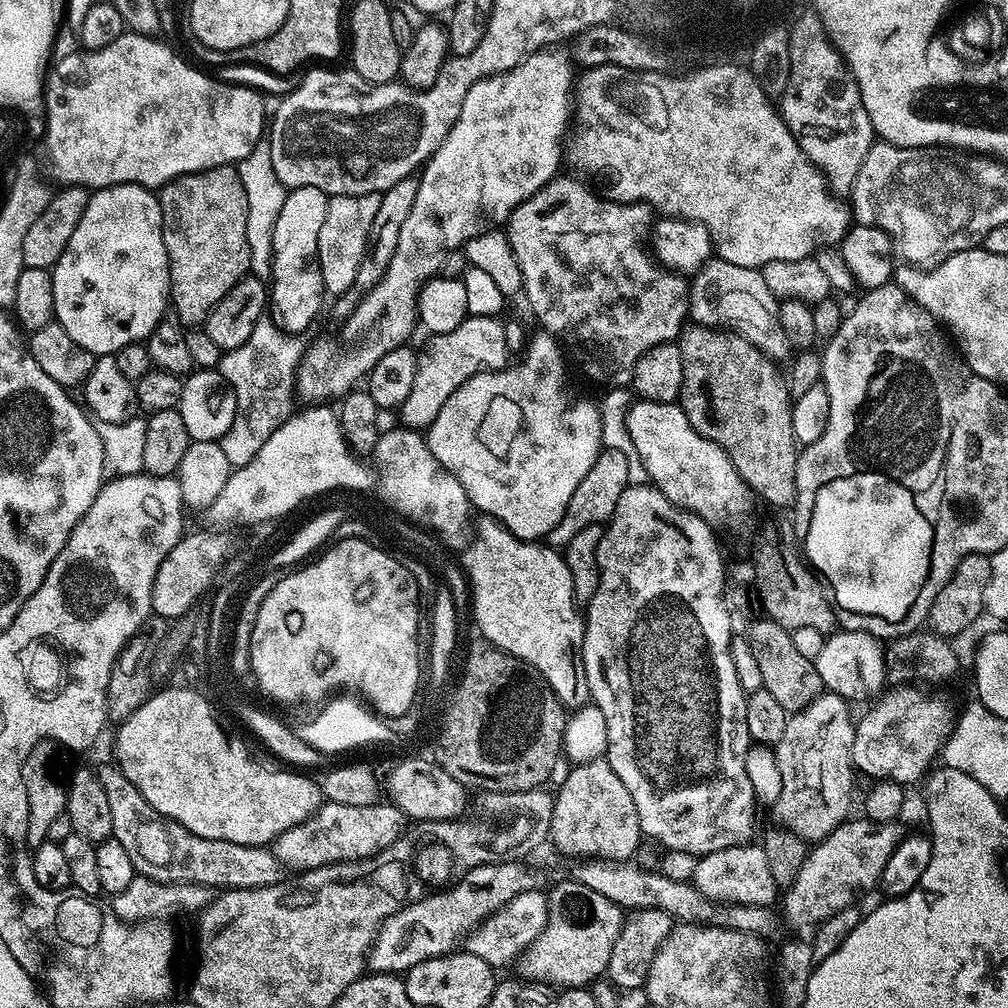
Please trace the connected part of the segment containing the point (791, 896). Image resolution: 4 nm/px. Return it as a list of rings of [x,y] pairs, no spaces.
[[[849,818],[825,840],[813,843],[807,849],[807,856],[797,877],[783,893],[785,918],[796,928],[811,929],[838,914],[843,908],[853,907],[863,892],[879,885],[880,875],[882,870],[886,870],[890,854],[894,854],[901,842],[900,826],[896,822],[875,824],[867,818]]]

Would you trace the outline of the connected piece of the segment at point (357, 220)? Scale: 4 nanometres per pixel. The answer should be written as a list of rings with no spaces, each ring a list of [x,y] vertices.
[[[381,193],[358,194],[357,196],[329,196],[326,206],[326,219],[322,221],[322,230],[318,233],[316,257],[320,263],[320,273],[325,293],[329,297],[339,298],[345,292],[353,291],[358,278],[358,266],[368,249],[370,226],[374,214],[378,214],[378,202]]]

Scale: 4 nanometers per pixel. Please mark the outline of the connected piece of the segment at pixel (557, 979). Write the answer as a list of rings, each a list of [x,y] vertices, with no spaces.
[[[571,878],[554,885],[547,897],[548,925],[520,958],[519,975],[529,982],[562,984],[565,989],[591,985],[608,971],[610,950],[614,950],[624,926],[625,909]]]

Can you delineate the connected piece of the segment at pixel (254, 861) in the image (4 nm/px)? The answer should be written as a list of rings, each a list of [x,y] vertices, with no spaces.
[[[115,766],[101,767],[98,775],[110,802],[113,830],[111,839],[122,842],[137,873],[163,884],[201,884],[212,890],[229,888],[271,888],[279,885],[282,862],[267,847],[242,846],[202,838],[186,826],[161,816],[142,798],[140,790]]]

